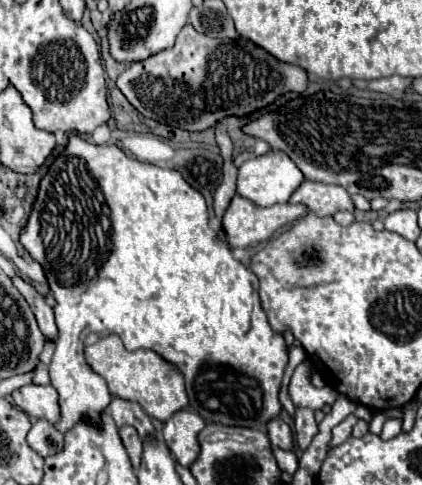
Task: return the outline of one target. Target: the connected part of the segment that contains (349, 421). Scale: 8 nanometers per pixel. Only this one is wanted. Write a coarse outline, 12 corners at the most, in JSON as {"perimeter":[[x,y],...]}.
{"perimeter":[[348,415],[332,429],[330,447],[344,443],[350,437],[356,417]]}

